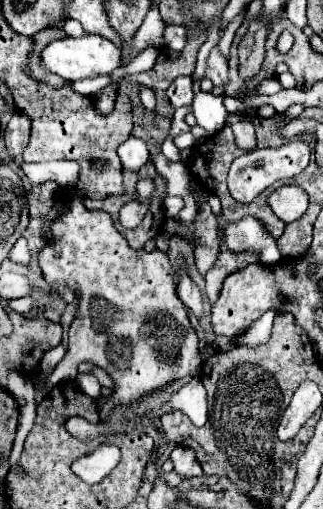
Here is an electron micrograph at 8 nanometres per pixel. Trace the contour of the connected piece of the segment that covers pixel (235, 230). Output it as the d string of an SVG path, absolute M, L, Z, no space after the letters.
M246 217L238 223L230 223L226 227L226 245L230 251L254 249L260 255L260 263L272 265L282 259L276 239L262 227L262 223L254 217Z

